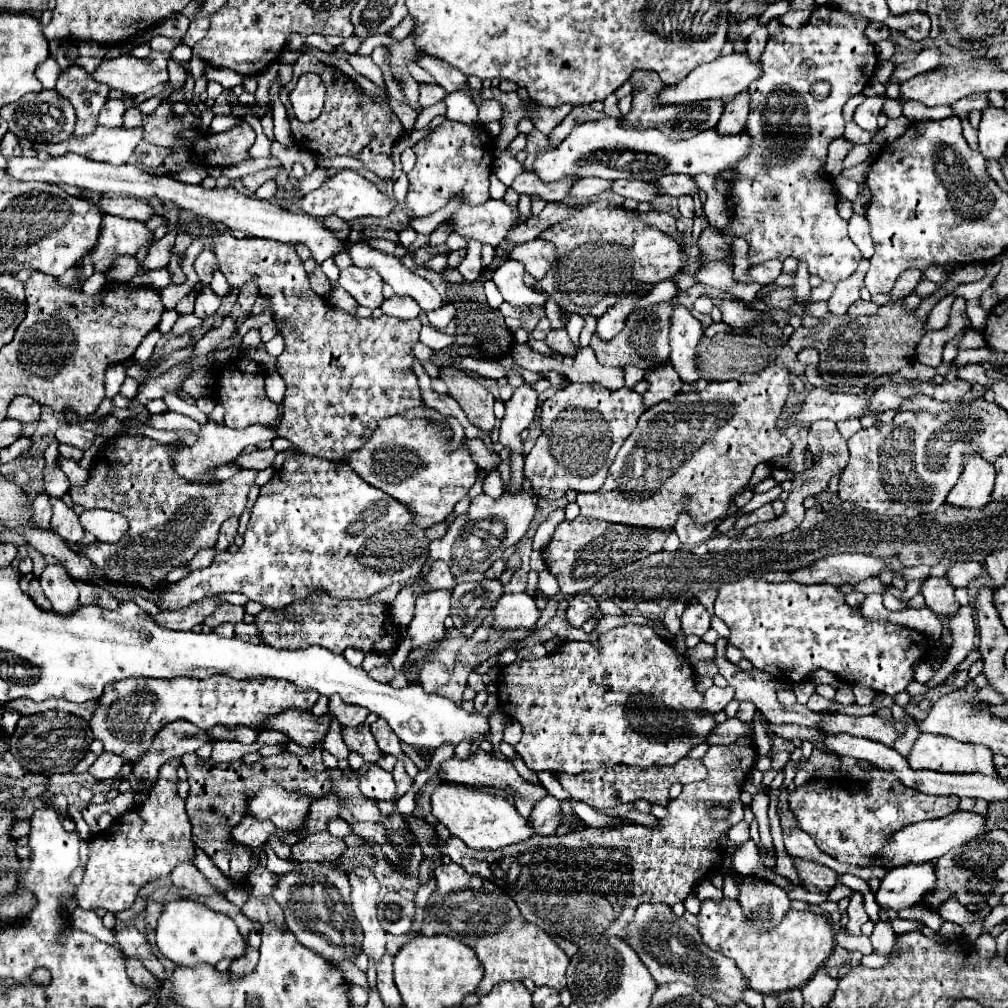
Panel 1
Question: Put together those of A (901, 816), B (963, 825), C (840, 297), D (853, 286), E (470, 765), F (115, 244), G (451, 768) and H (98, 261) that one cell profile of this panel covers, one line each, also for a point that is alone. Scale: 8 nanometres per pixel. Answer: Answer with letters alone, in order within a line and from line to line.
A
B
C D
E G
F H

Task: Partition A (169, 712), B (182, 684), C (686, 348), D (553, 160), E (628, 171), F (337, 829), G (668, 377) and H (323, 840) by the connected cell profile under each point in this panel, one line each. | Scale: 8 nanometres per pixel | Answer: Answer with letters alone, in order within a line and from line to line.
A B
C
D E
F
G
H

